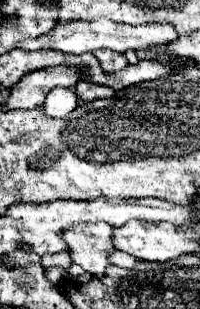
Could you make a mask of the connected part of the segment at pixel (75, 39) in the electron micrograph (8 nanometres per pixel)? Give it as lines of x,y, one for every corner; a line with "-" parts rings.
94,19
94,21
70,21
70,23
58,23
50,33
46,33
46,35
40,35
40,37
36,37
36,39
28,39
28,41
24,41
22,45
18,45
18,47
22,47
22,49
28,49
28,51
34,51
34,49
56,49
56,51
64,51
64,53
74,53
74,55
82,55
82,53
94,53
94,51
98,51
98,49
110,49
110,51
118,51
118,53
126,53
128,49
146,49
146,47
150,47
150,45
162,45
162,43
170,43
170,41
174,41
174,39
178,39
178,33
176,33
176,27
174,25
170,25
170,23
154,23
154,25
136,25
136,27
132,27
132,25
122,25
122,23
114,23
114,21
108,21
108,19

